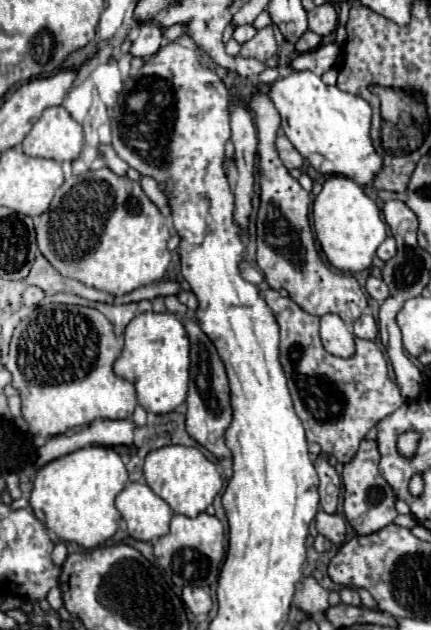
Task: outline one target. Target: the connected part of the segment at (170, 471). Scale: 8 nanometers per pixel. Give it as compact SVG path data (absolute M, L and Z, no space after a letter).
M176 444L176 446L164 446L158 450L152 450L146 456L144 478L146 478L146 484L152 488L152 492L164 498L176 514L198 516L212 504L214 496L222 488L222 478L216 468L218 466L210 462L198 448Z

